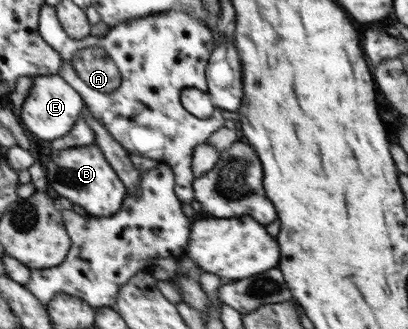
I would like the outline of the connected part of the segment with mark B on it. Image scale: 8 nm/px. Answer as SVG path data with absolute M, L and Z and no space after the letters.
M96 144L63 149L53 152L48 158L47 165L43 166L46 178L61 198L77 203L88 215L105 217L115 215L121 209L128 189Z

